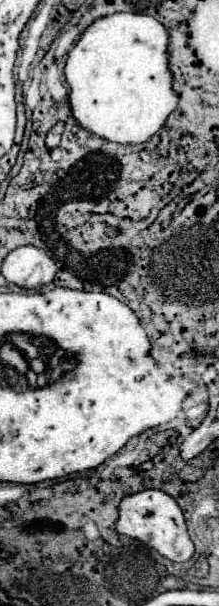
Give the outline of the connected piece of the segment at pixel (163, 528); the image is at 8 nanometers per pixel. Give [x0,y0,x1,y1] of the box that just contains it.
[118,489,194,561]

